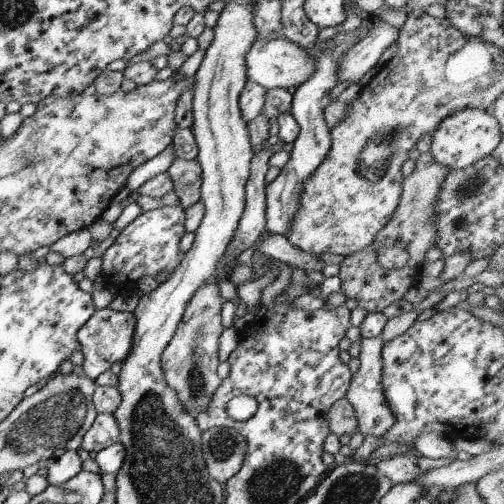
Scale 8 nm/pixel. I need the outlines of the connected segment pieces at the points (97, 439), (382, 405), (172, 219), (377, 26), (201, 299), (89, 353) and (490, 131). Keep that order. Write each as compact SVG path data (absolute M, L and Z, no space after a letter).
M97 413L91 427L83 434L79 448L90 452L100 452L103 448L118 443L119 430L113 416Z
M379 337L360 340L359 368L352 374L349 389L345 394L345 399L353 408L358 432L365 436L370 434L374 437L381 437L393 424L394 417L389 411L382 392L382 341Z
M161 206L139 214L128 226L114 234L113 244L103 252L101 272L115 274L117 278L125 278L136 282L143 274L155 276L164 270L169 275L179 265L182 254L178 242L184 235L184 209L181 206Z
M371 19L366 29L360 40L346 53L345 57L341 58L338 67L338 83L344 80L349 80L351 84L357 83L361 76L376 64L384 50L389 48L398 38L397 28L389 26L383 20Z
M208 283L201 286L189 300L183 317L177 324L175 333L160 357L160 370L168 388L174 390L176 400L191 417L204 412L222 384L216 376L218 366L218 343L225 329L220 322L220 311L224 300L220 297L217 285Z
M109 308L94 310L91 317L76 333L75 341L83 353L83 372L85 377L94 381L115 362L123 363L131 351L134 338L134 314L129 312L115 312Z
M464 109L452 113L435 128L430 136L429 153L433 161L440 166L445 166L449 171L462 170L491 155L502 138L498 123L492 118L489 110L483 109Z

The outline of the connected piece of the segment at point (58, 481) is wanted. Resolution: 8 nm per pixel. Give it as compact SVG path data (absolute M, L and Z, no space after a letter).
M73 448L54 450L46 467L47 482L52 488L59 487L80 472L80 459Z

